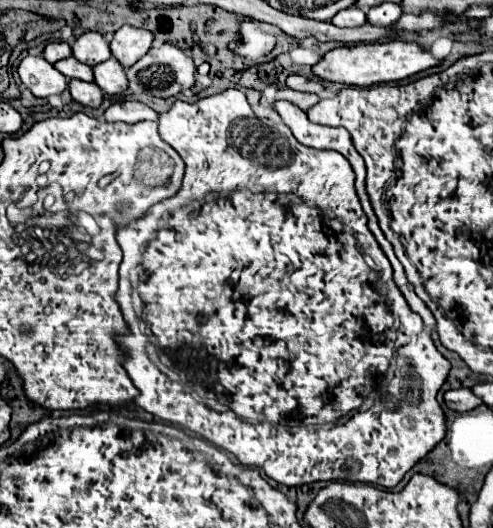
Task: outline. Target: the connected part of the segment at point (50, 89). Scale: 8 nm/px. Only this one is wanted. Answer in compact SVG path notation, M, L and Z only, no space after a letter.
M27 56L19 64L21 82L37 96L47 98L51 94L61 94L67 88L67 78L59 74L53 64L43 56Z

